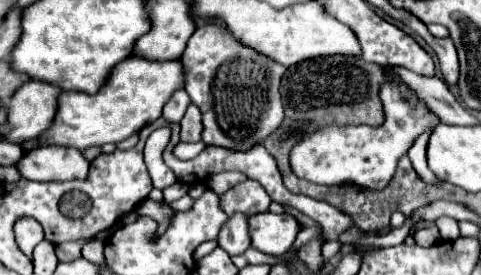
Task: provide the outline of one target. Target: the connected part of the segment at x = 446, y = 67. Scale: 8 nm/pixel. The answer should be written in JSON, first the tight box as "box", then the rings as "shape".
{"box":[424,35,460,85],"shape":[[[428,35],[424,41],[436,51],[438,61],[440,61],[440,69],[442,69],[442,75],[444,75],[444,81],[448,85],[456,85],[458,77],[460,77],[460,63],[458,63],[458,53],[456,53],[456,47],[454,47],[452,39],[450,37],[436,39],[436,37]]]}

